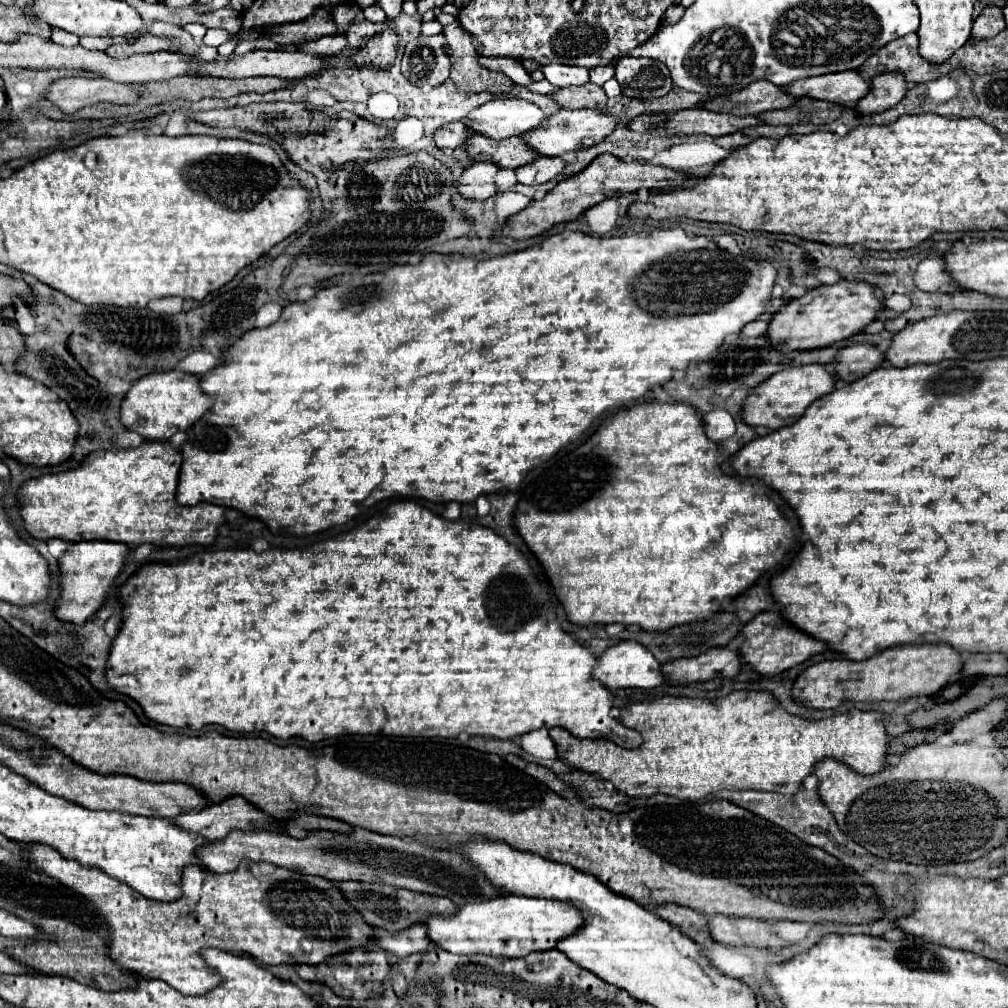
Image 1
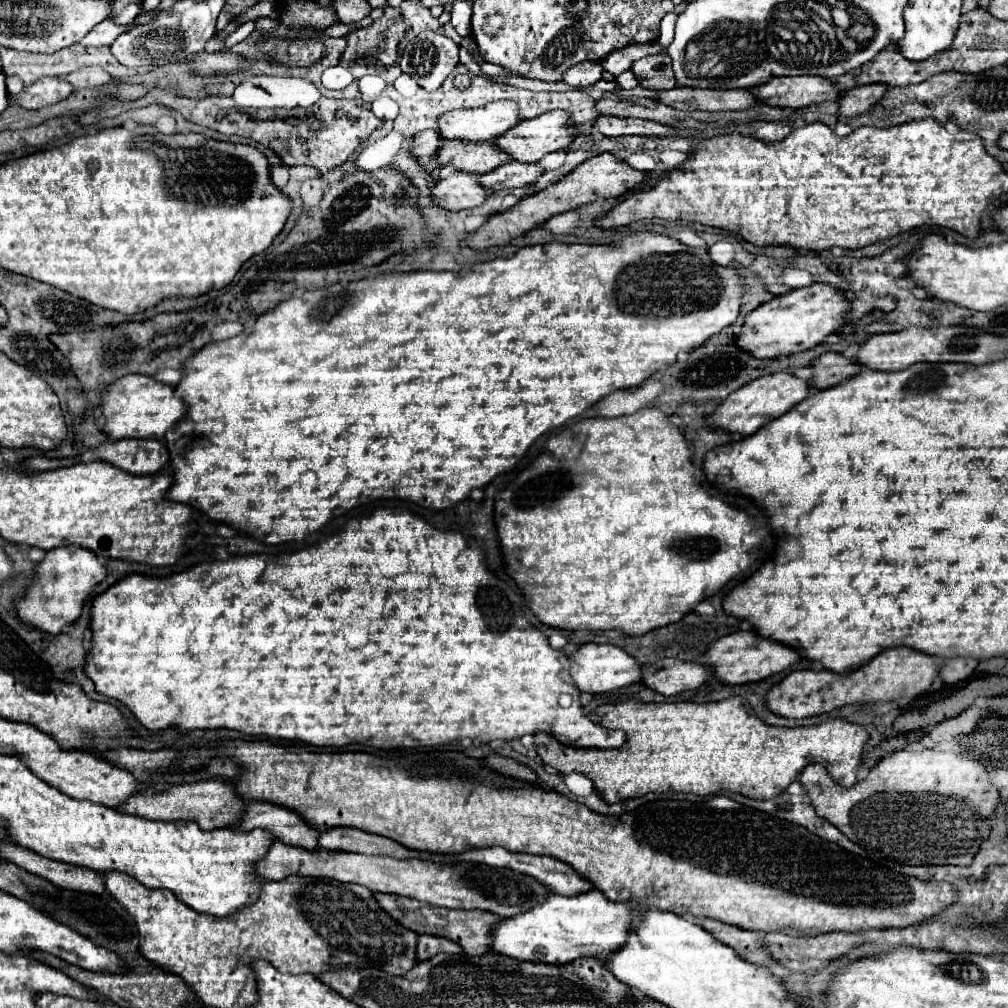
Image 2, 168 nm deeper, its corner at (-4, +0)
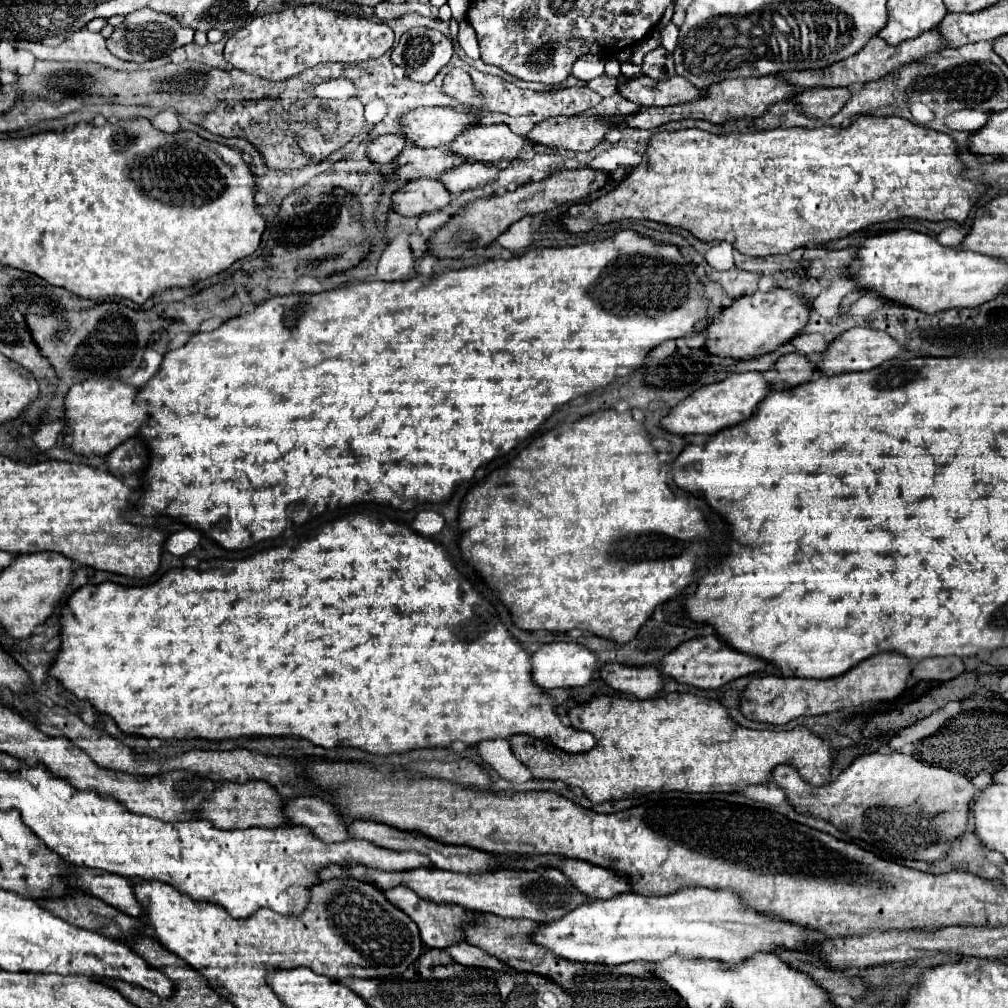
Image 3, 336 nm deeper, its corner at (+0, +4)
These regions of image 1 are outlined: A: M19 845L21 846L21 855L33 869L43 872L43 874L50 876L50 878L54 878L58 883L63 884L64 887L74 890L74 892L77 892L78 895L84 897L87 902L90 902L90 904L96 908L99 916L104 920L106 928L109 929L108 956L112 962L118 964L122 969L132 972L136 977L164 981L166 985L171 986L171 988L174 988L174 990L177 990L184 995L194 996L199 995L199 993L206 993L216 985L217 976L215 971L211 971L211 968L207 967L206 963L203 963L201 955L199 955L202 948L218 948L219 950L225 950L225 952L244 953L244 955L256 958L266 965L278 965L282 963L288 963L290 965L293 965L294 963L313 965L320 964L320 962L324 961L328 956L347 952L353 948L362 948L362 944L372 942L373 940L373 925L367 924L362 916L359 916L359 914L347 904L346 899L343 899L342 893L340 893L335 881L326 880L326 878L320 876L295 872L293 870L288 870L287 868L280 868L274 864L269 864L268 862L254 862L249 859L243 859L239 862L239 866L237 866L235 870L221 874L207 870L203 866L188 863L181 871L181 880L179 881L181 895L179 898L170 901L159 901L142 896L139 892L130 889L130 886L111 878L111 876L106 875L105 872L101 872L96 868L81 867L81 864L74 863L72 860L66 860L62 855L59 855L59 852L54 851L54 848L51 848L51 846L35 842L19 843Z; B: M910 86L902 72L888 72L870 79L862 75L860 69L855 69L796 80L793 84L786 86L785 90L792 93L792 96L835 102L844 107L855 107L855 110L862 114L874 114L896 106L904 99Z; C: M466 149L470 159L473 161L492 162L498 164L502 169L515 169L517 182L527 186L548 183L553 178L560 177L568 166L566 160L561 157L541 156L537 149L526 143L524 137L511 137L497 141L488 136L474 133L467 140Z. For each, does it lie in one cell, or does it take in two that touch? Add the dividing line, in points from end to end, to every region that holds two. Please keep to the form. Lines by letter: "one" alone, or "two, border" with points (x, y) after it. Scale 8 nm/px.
A: one
B: two, border (873, 79), (871, 81), (871, 88), (855, 106)
C: two, border (541, 156), (527, 163), (514, 168)

